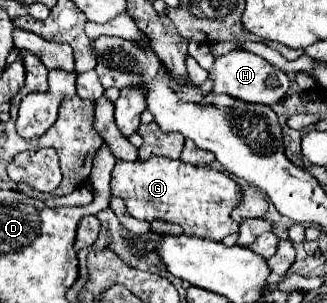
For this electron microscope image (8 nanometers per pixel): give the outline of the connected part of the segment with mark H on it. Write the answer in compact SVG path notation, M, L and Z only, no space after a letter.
M231 51L227 55L215 57L211 75L213 75L215 93L227 93L231 97L237 97L237 99L243 99L249 103L275 105L281 99L285 99L285 95L289 95L289 89L293 87L293 81L289 79L289 75L285 71L277 69L263 57L249 53L249 51Z

